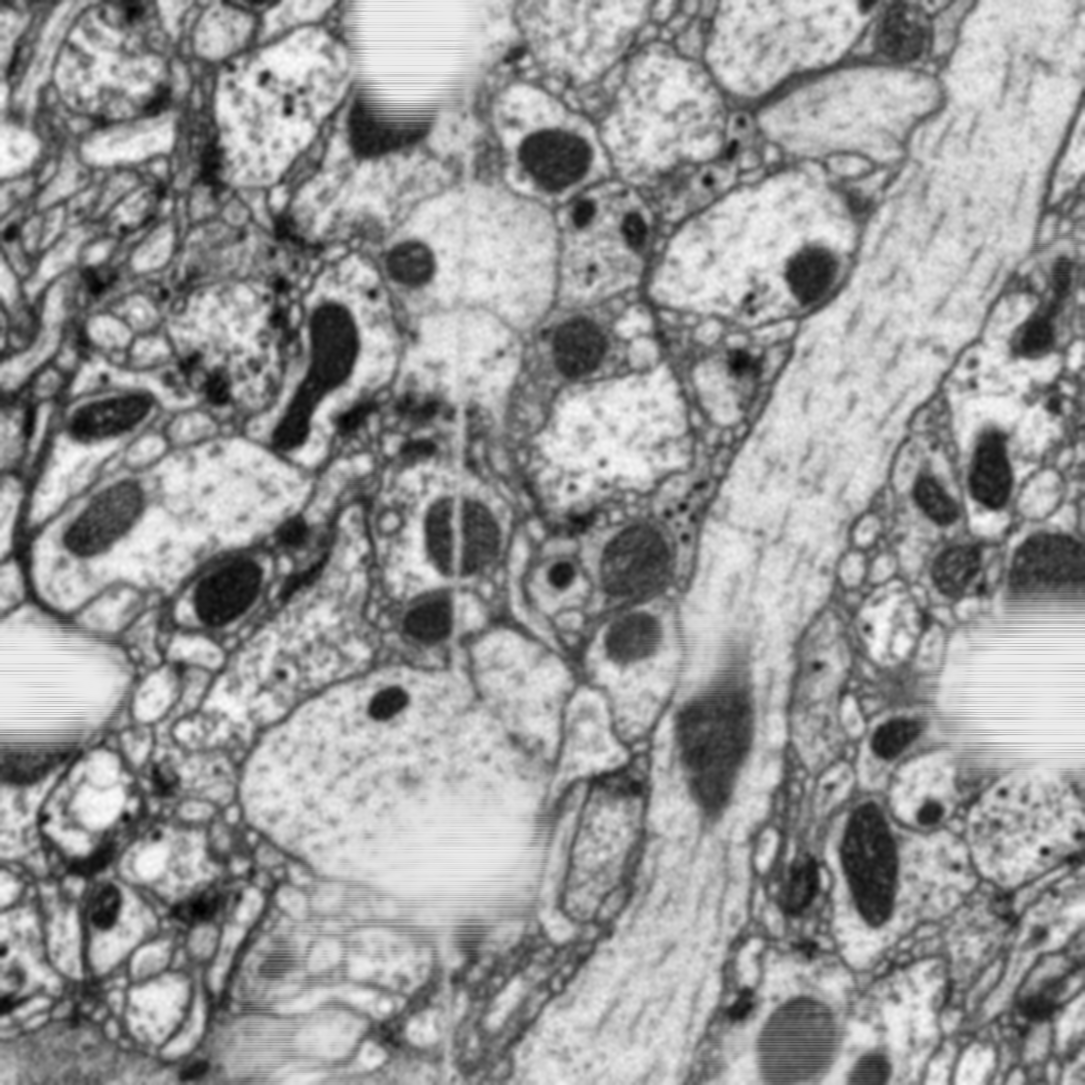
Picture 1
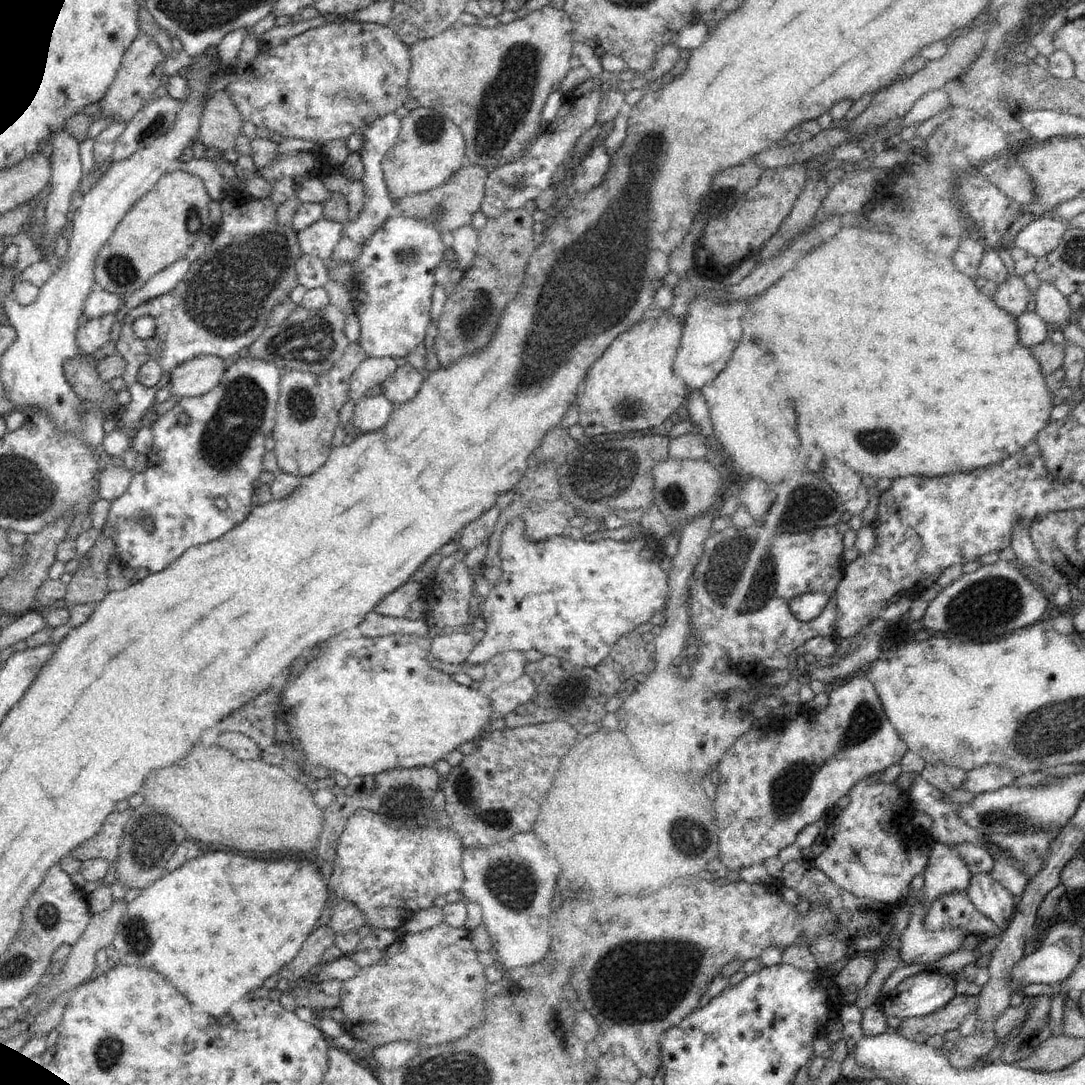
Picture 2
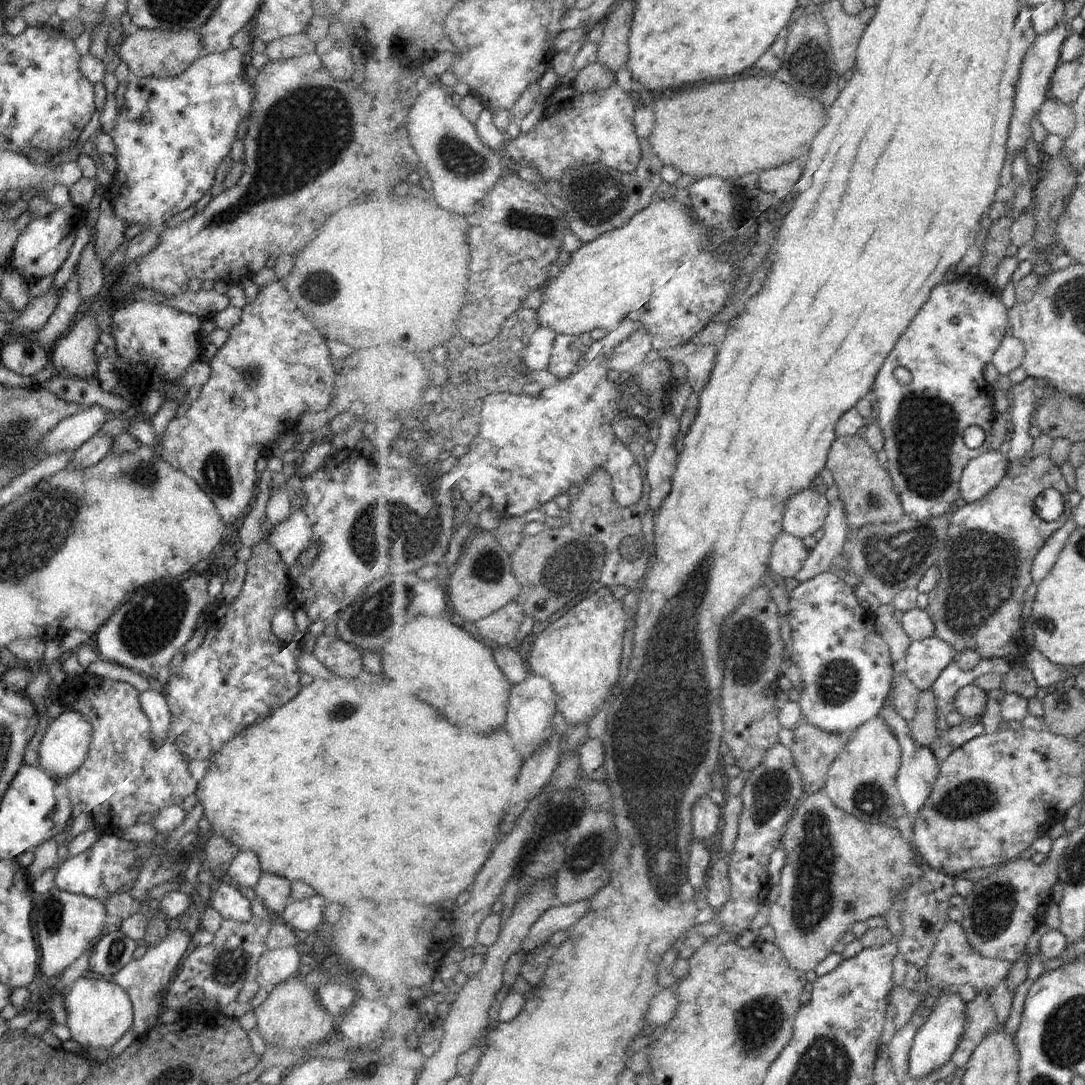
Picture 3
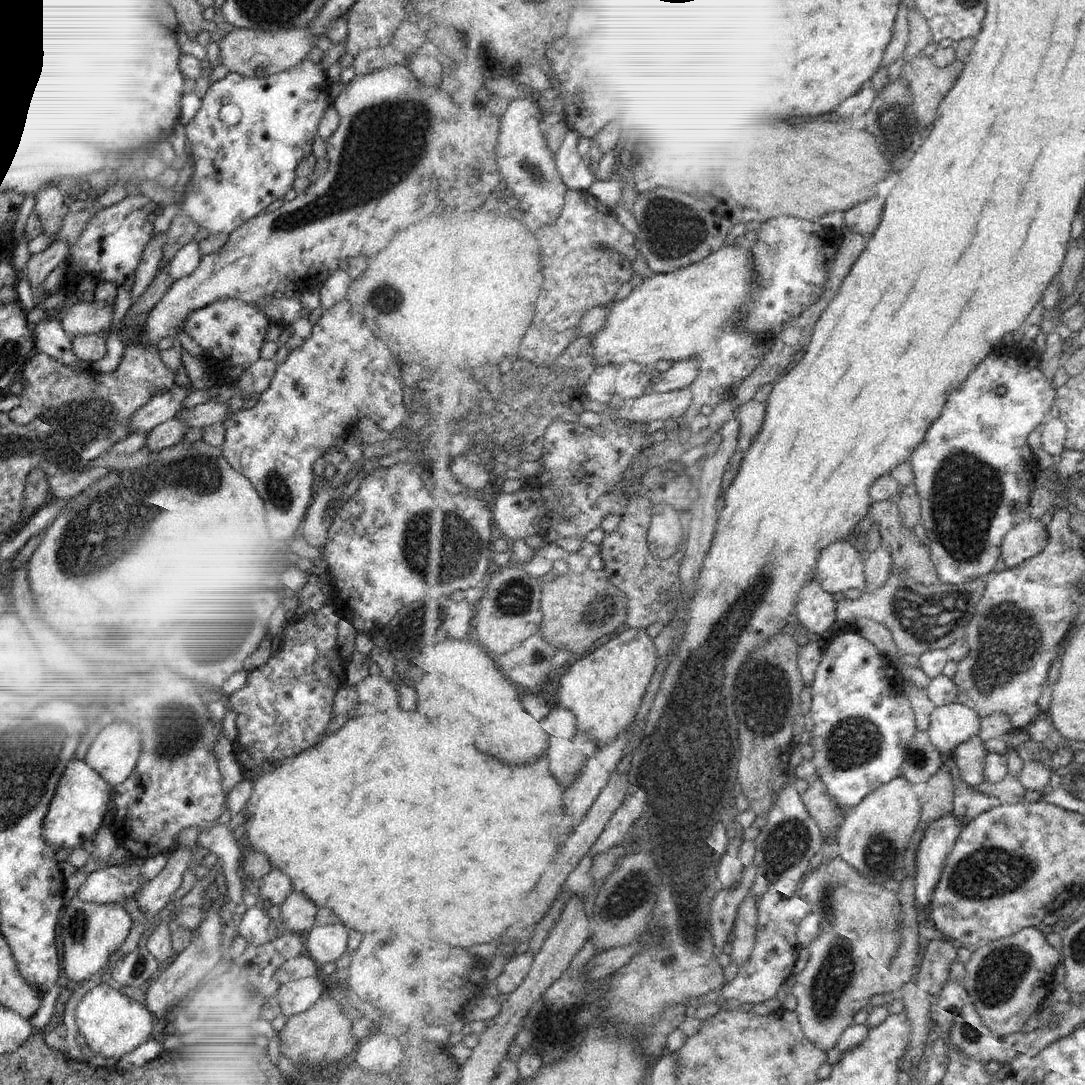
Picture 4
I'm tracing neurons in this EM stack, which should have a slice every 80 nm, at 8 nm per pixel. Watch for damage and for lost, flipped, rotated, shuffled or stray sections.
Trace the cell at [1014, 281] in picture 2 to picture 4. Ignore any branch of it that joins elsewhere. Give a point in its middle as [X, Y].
[298, 914]

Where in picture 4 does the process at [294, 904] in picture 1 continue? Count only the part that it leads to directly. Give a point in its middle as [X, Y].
[256, 928]

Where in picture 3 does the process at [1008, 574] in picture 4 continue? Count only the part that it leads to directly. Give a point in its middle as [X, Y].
[986, 567]

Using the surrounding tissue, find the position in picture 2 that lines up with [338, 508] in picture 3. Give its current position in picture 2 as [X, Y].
[770, 629]

